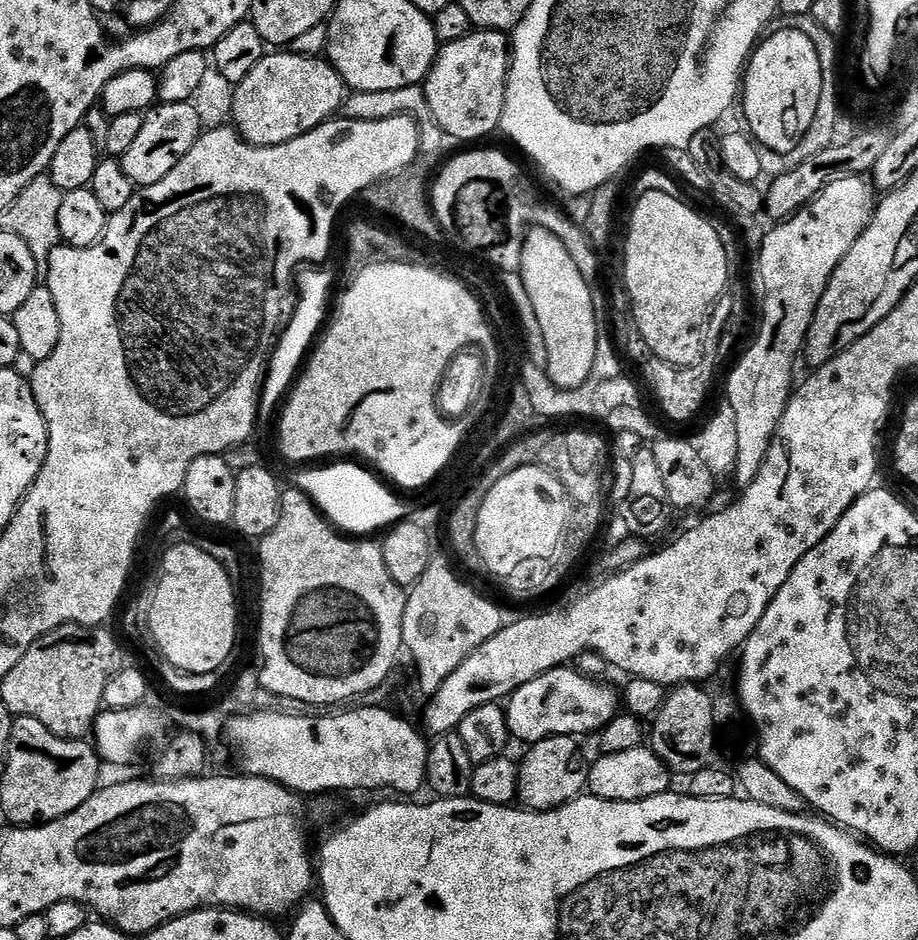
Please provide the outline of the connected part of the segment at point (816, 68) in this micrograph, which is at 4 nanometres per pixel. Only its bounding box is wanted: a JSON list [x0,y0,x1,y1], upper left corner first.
[742,30,822,154]

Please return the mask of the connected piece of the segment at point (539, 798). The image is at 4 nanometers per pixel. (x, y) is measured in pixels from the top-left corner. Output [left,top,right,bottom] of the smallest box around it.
[516,736,589,812]

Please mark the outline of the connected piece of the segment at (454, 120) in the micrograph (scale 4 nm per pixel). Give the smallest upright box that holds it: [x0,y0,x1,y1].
[422,30,512,142]

